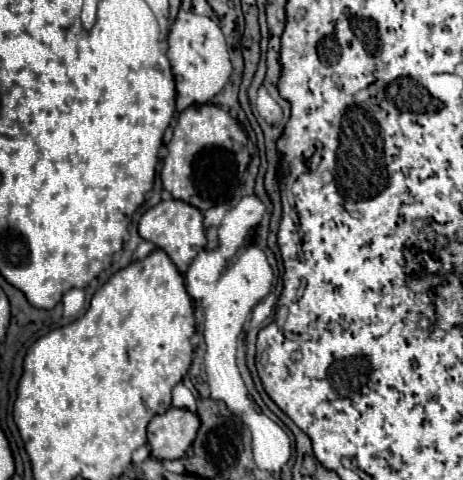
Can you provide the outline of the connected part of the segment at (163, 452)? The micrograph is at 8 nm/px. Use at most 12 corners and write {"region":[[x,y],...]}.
{"region":[[168,408],[148,426],[152,456],[182,458],[200,416]]}

